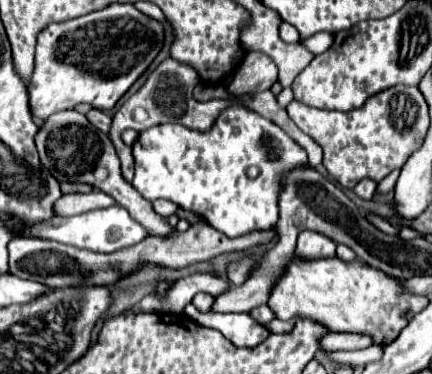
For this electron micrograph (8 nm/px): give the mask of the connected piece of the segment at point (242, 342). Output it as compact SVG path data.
M192 303L186 305L184 313L200 325L218 329L236 347L252 347L252 343L262 343L268 337L268 331L252 317L248 317L248 313L202 313Z

